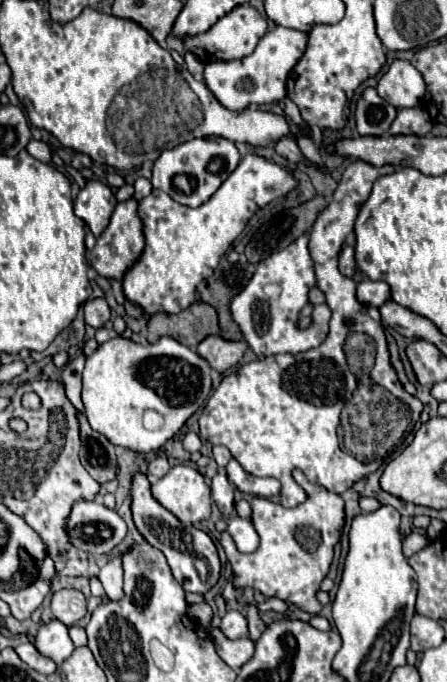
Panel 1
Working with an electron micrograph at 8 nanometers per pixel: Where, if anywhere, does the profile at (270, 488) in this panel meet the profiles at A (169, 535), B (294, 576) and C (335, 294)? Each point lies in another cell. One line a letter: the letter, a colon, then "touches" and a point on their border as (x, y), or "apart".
A: apart
B: touches (258, 496)
C: touches (256, 475)

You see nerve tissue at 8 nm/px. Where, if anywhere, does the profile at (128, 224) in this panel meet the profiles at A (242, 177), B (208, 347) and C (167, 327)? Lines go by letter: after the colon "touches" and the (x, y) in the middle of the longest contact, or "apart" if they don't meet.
A: touches (144, 240)
B: apart
C: apart

